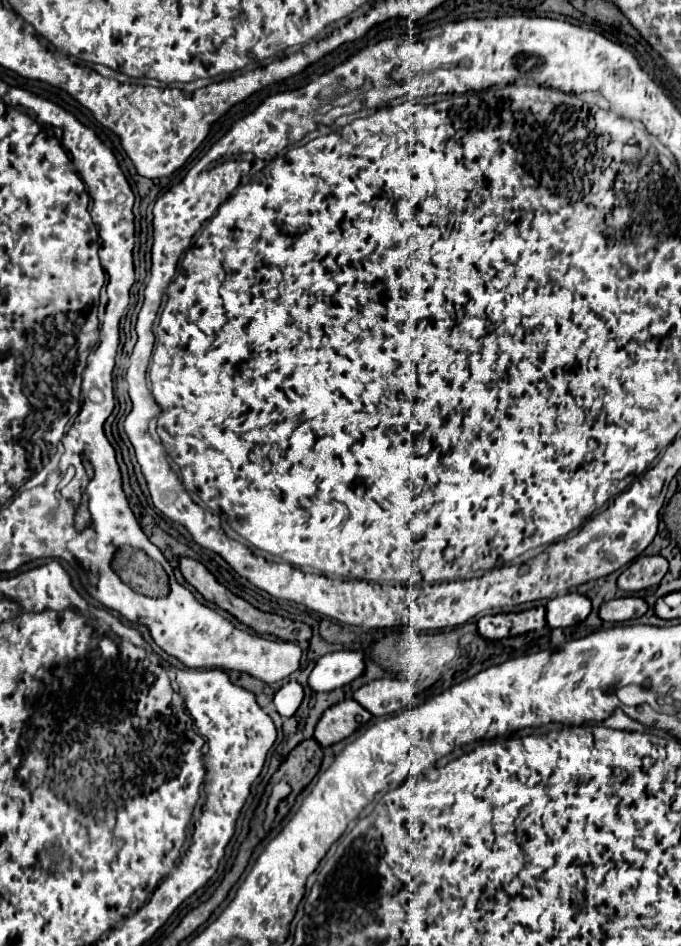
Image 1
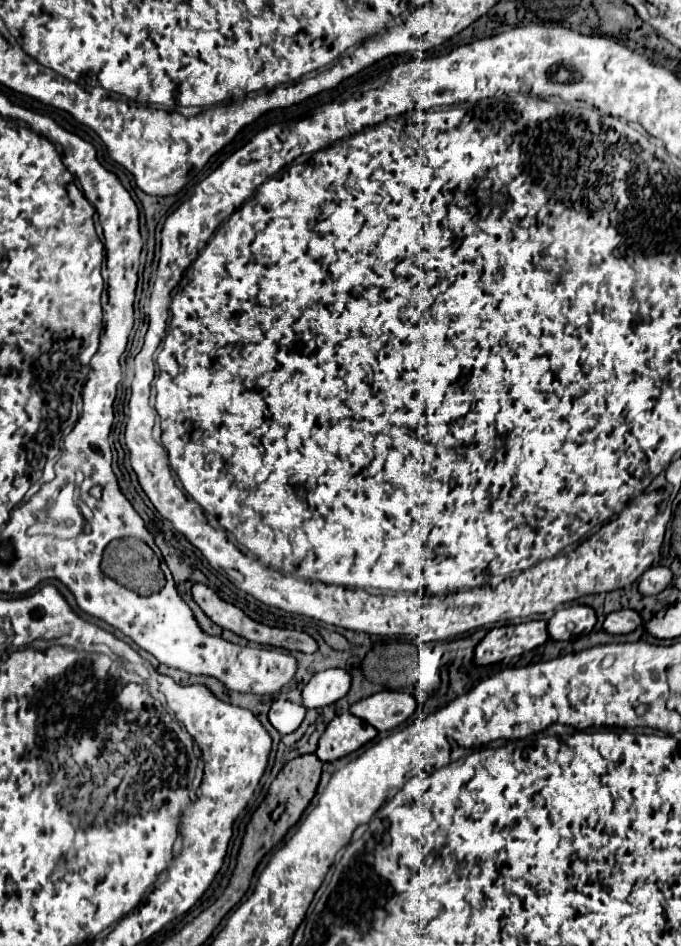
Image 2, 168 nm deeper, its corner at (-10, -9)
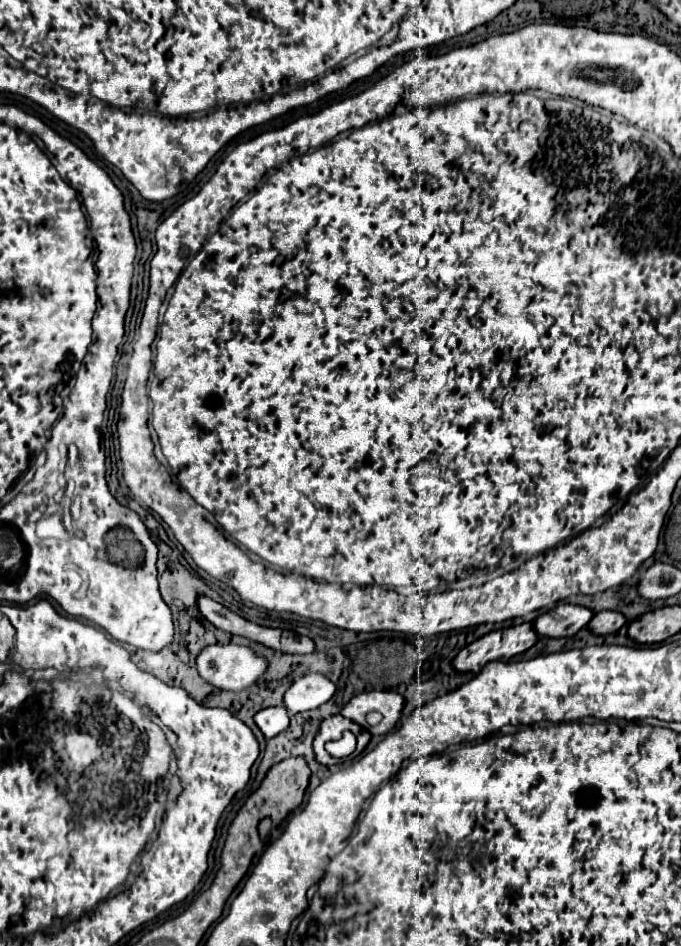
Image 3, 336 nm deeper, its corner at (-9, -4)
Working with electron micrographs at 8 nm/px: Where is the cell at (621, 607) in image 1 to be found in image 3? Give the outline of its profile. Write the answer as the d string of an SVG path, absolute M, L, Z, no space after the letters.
M603 610L603 612L597 612L591 622L589 622L589 630L593 634L611 634L611 632L617 632L621 626L627 624L627 618L621 614L621 612L613 612L613 610Z

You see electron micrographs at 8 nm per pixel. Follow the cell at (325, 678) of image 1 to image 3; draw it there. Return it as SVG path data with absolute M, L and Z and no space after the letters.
M311 672L293 682L293 686L285 692L283 704L287 706L289 712L297 714L329 702L333 694L335 694L335 684L327 676Z

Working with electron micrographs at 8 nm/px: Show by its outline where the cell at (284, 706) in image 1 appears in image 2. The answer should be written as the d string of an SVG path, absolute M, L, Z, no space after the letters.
M278 699L272 703L268 711L268 721L280 735L288 735L300 727L304 715L306 715L306 709L302 705Z

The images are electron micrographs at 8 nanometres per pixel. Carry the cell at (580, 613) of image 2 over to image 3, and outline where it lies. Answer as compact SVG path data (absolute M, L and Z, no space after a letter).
M559 604L557 608L541 614L535 620L535 630L541 636L575 636L581 628L589 624L593 618L593 612L585 606L575 606L575 604Z

